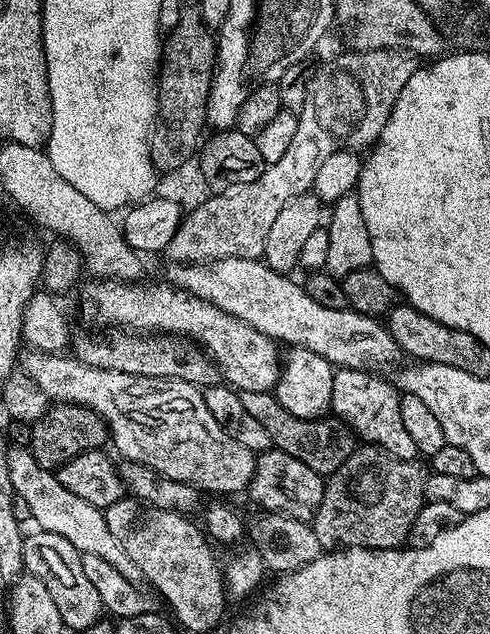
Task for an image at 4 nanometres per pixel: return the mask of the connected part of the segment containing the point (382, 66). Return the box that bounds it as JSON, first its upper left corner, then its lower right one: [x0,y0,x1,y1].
[165,49,417,263]

